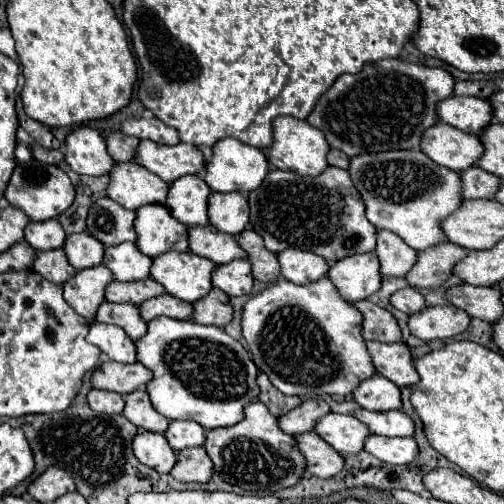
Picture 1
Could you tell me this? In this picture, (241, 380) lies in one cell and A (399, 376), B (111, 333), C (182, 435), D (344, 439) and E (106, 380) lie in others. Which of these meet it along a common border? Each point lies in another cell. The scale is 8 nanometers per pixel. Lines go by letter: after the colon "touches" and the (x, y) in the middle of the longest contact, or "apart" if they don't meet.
A: apart
B: touches (135, 350)
C: touches (192, 421)
D: apart
E: touches (147, 370)

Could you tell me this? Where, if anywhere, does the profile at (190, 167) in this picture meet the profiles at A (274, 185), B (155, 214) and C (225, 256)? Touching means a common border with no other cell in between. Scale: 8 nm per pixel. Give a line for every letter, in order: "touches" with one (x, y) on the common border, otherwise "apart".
A: apart
B: apart
C: apart

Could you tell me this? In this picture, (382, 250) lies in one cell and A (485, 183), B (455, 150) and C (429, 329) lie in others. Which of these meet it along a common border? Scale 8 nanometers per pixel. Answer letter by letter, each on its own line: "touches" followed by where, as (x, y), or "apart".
A: apart
B: apart
C: apart

